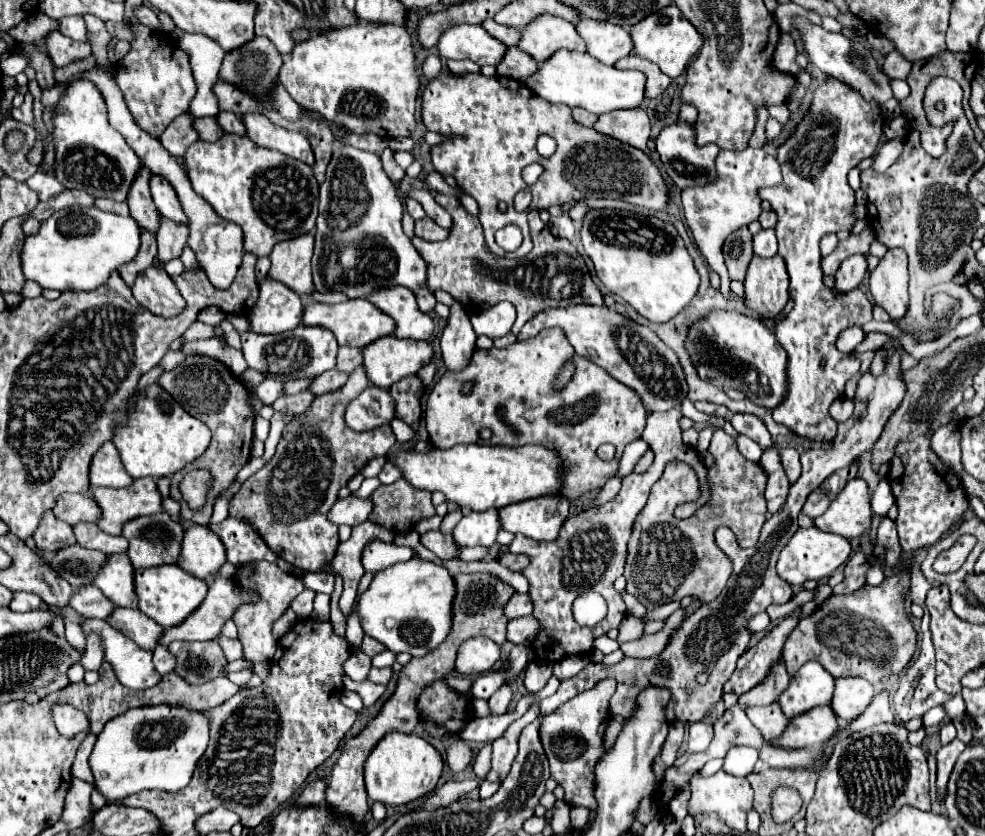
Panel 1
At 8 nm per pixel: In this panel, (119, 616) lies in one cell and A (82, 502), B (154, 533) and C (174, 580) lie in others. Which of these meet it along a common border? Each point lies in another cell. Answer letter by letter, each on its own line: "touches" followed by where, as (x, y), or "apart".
A: apart
B: apart
C: touches (151, 618)

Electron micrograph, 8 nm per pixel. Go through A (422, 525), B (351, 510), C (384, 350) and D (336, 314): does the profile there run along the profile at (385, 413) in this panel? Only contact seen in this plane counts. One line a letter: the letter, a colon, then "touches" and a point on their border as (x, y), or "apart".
A: apart
B: apart
C: touches (379, 387)
D: apart

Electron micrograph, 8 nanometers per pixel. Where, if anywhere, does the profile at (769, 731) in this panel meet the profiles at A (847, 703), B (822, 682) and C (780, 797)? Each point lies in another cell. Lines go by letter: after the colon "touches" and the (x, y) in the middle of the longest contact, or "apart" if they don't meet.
A: apart
B: touches (782, 711)
C: apart

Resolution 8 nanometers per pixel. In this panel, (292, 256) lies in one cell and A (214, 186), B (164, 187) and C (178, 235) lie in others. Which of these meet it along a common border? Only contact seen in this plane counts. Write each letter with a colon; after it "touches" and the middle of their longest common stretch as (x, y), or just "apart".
A: touches (289, 239)
B: apart
C: apart

